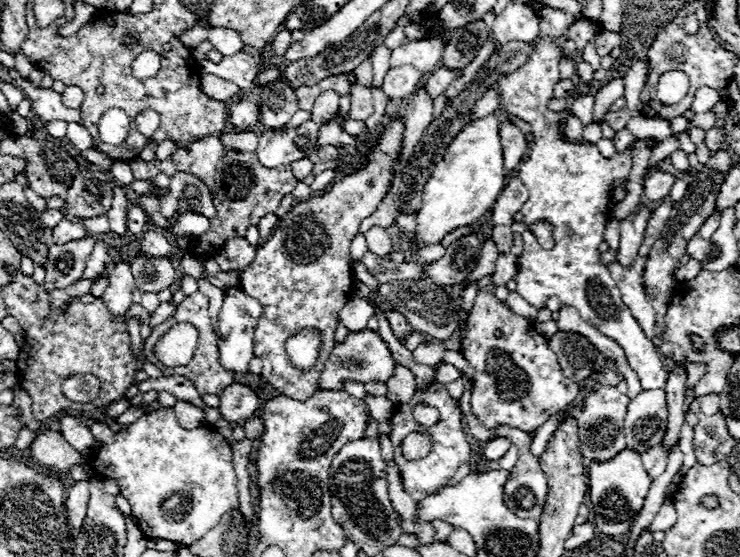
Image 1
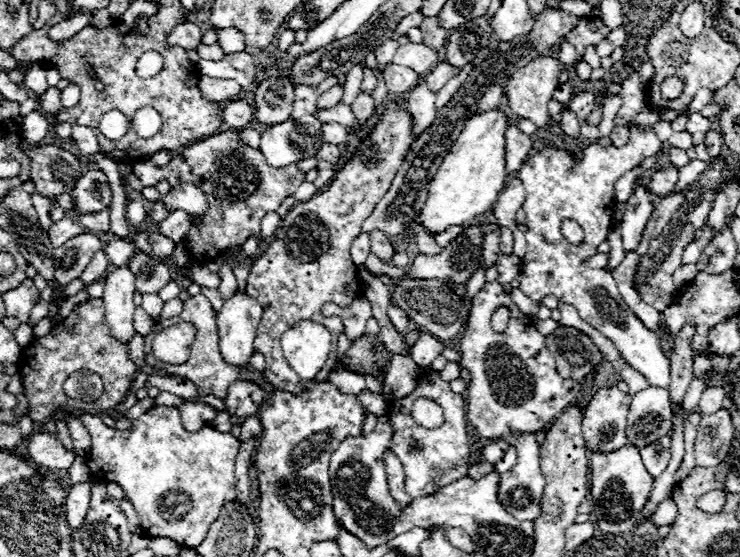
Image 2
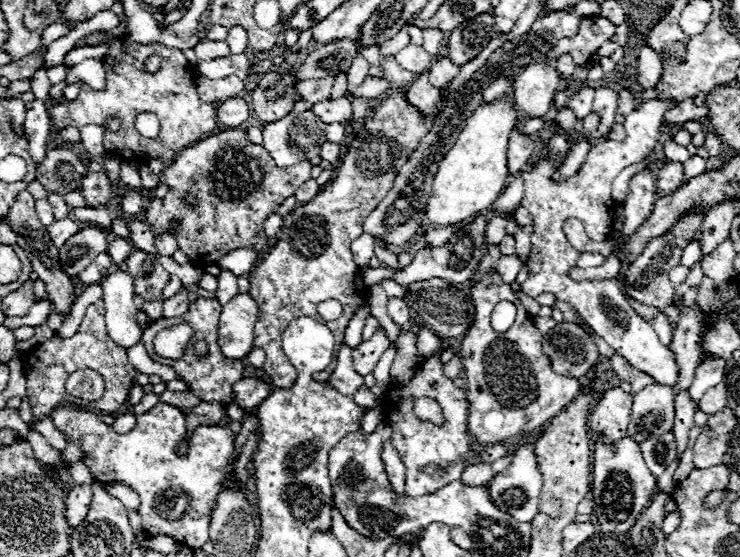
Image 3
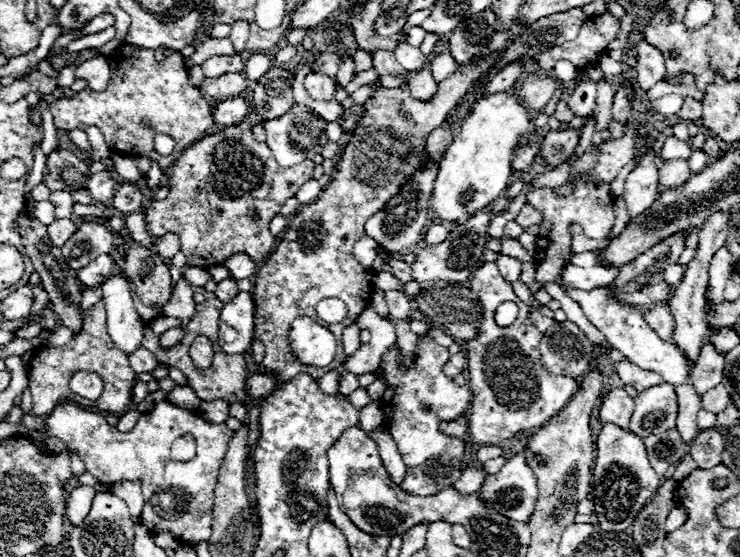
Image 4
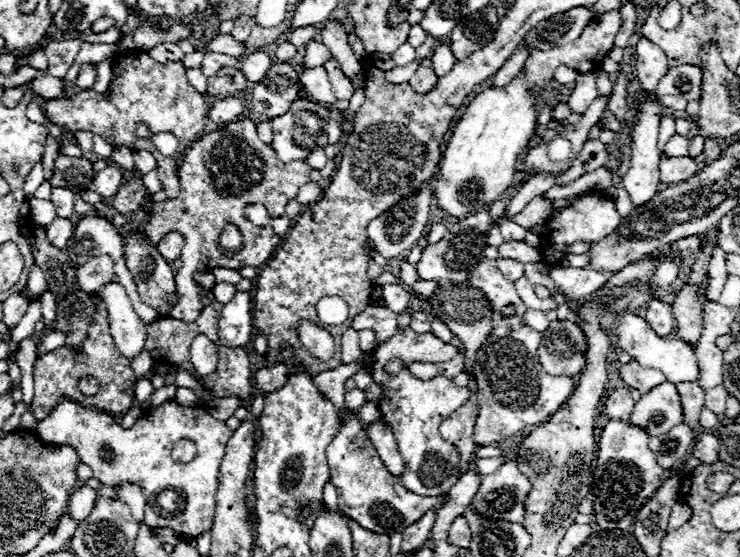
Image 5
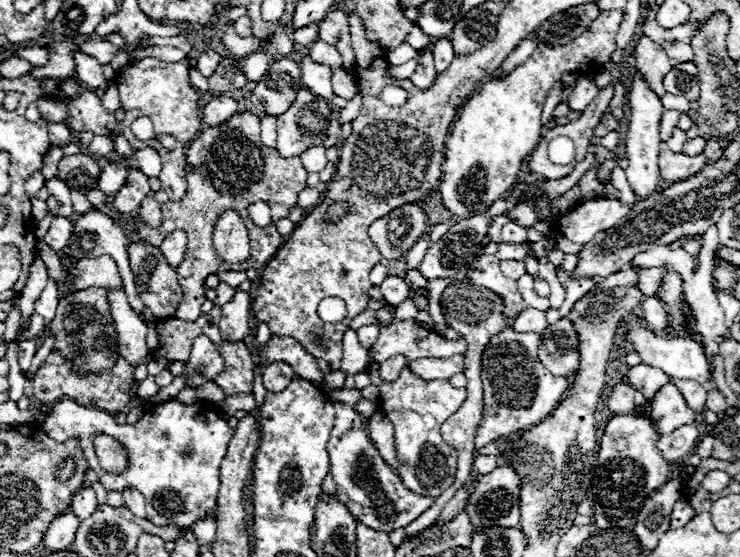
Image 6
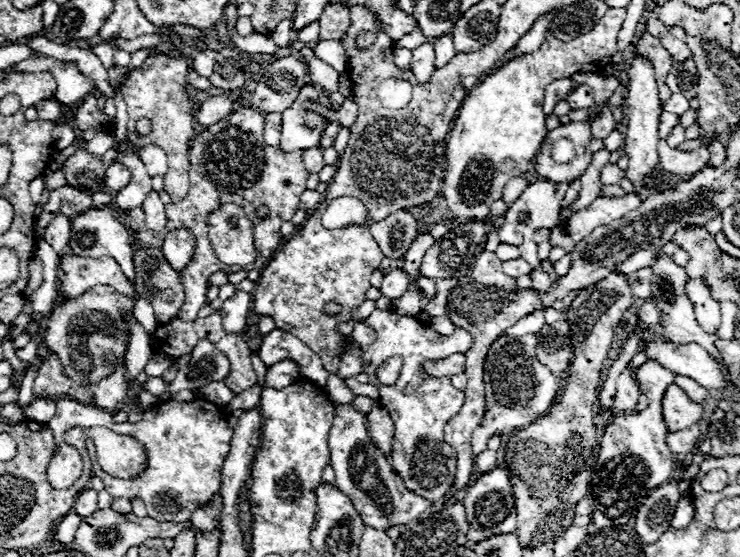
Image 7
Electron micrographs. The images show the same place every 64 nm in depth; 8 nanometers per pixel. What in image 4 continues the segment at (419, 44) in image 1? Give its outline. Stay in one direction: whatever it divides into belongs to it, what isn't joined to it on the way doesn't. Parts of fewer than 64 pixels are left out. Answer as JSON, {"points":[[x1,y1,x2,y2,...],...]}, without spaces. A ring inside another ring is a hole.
{"points":[[410,44,398,46,398,48,394,50,394,54,396,54,398,64,400,64,404,70,408,70,408,72,418,72,420,68,426,66,426,56,424,56,422,50,416,48,416,46,410,46]]}

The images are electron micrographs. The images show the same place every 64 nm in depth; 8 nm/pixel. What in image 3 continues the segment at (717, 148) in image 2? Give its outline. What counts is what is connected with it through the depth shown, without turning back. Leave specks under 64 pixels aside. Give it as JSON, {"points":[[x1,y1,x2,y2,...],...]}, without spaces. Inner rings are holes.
{"points":[[710,132,710,134,706,134,706,150,708,150,708,154,710,156,718,156,720,152,722,152,722,148,720,148,720,138,714,134,714,132]]}

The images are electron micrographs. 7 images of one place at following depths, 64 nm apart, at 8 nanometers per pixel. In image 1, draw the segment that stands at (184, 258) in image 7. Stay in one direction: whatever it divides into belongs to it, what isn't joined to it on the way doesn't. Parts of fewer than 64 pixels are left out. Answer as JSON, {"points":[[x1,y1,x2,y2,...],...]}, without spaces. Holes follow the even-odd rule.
{"points":[[148,230,148,232,144,232,144,236,140,240,140,250,144,254,148,254,148,256,162,258,162,256,166,256,172,250,172,242,164,234]]}

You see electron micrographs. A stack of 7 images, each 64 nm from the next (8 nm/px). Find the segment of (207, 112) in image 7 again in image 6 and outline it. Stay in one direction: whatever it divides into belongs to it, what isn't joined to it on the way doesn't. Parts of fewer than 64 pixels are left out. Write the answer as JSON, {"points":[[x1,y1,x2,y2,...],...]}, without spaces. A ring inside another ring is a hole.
{"points":[[216,96,204,106,202,120,208,122,210,126,216,126,216,124,224,124,234,114,238,114,238,102,228,96]]}

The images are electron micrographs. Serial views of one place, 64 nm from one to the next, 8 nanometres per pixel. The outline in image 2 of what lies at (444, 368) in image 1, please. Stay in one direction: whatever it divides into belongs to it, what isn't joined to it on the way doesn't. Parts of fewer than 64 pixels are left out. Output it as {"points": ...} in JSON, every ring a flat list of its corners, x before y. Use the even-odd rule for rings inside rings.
{"points":[[448,362,448,364,440,370,440,378,442,378,442,380,448,380,448,382,460,378,460,366,458,366,456,362]]}

